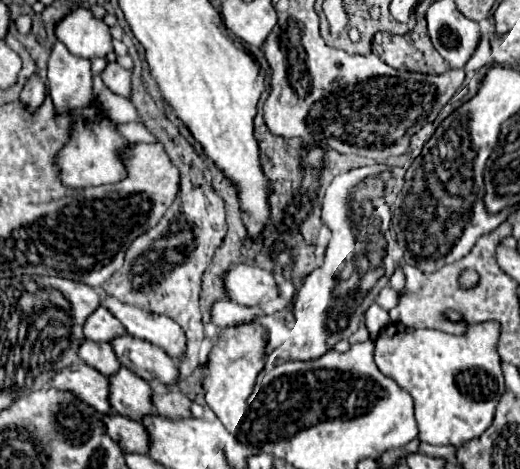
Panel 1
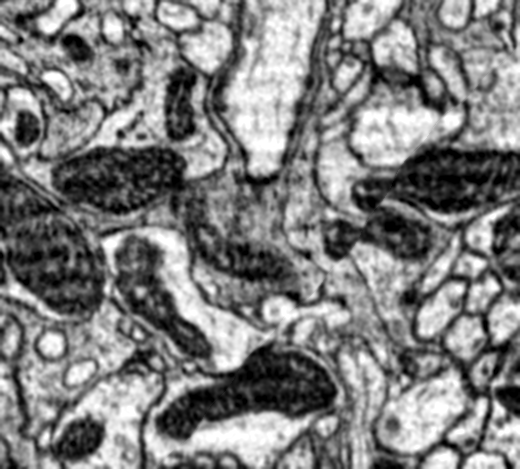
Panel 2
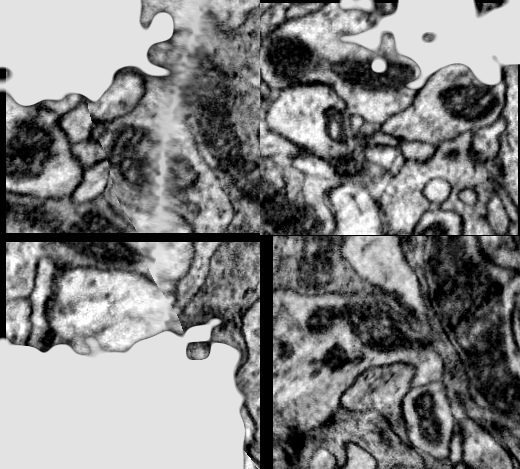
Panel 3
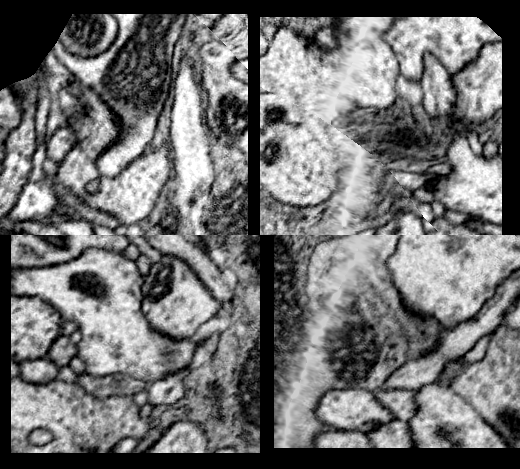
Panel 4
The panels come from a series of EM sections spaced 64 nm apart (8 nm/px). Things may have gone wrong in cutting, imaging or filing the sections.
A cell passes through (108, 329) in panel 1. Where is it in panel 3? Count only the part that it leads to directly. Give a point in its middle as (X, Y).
(89, 150)

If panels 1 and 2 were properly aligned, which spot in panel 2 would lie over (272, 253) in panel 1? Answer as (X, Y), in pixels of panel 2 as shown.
(260, 279)

